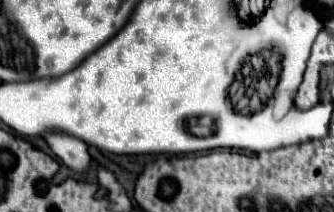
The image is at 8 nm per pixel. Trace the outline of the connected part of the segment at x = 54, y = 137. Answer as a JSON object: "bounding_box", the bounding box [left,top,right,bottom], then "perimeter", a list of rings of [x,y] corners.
{"bounding_box":[43,134,91,172],"perimeter":[[[47,134],[43,136],[51,150],[73,170],[73,172],[87,172],[91,168],[91,156],[87,152],[87,144],[67,136],[67,134]]]}

